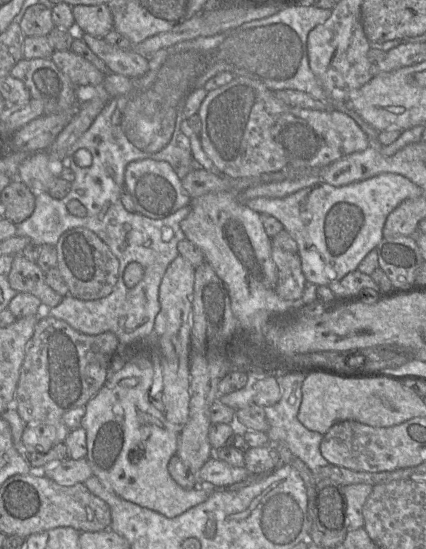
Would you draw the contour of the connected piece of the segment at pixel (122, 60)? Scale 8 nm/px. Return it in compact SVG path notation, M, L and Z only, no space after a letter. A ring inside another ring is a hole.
M87 33L81 39L106 64L108 72L136 79L143 76L149 68L146 57L139 55L132 49L121 49Z

